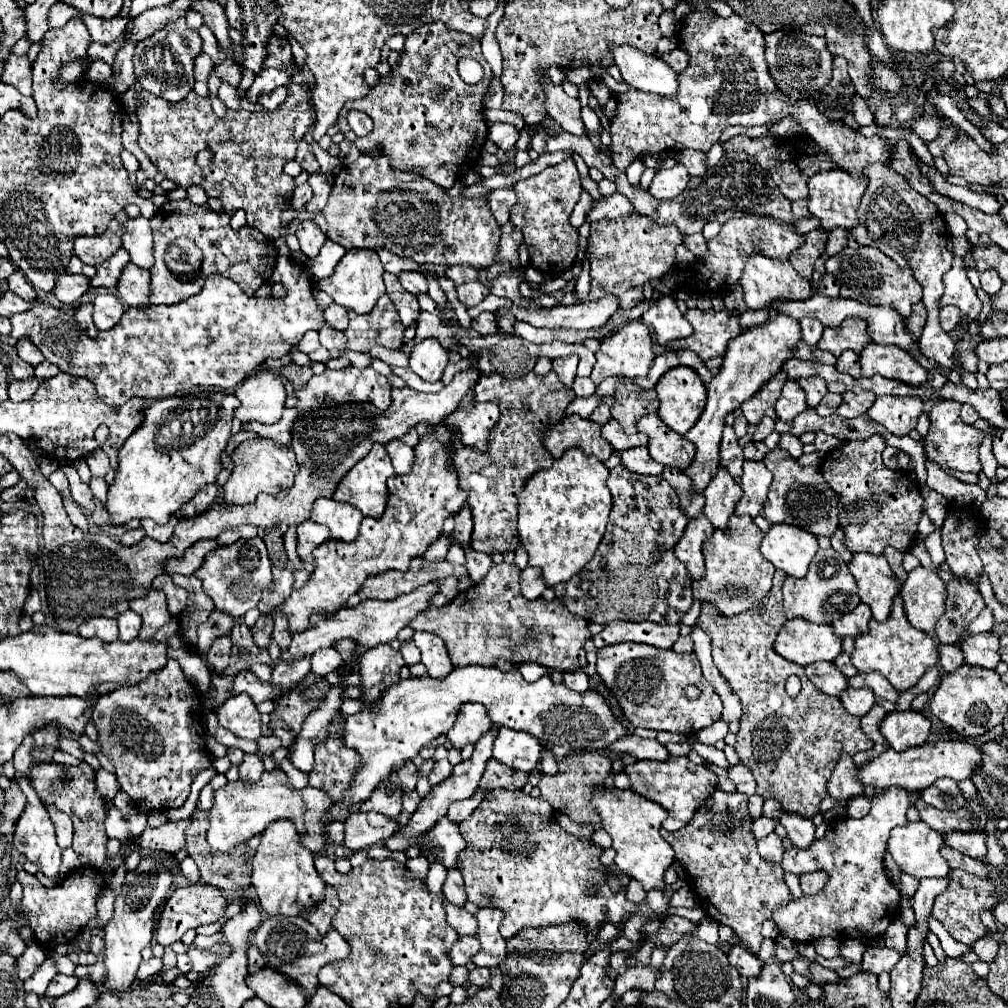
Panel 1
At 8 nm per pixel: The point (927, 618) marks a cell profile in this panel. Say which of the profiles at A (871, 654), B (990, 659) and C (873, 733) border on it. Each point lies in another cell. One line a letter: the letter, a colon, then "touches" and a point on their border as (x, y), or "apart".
A: touches (915, 626)
B: apart
C: apart

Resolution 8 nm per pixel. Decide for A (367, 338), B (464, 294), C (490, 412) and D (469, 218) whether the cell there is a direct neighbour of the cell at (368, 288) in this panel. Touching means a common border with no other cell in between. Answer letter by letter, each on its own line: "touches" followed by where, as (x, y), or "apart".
A: touches (369, 310)
B: apart
C: apart
D: touches (360, 247)

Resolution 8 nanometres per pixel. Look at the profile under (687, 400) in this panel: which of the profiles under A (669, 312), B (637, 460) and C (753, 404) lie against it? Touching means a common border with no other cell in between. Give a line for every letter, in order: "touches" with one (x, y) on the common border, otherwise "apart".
A: apart
B: apart
C: apart

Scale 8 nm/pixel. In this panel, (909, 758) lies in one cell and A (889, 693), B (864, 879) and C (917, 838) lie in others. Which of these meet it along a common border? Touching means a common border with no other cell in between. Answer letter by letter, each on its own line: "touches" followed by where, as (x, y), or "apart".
A: apart
B: touches (899, 786)
C: apart

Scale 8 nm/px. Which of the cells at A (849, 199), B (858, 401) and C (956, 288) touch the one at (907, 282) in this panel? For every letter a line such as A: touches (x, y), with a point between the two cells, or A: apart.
A: apart
B: apart
C: apart

